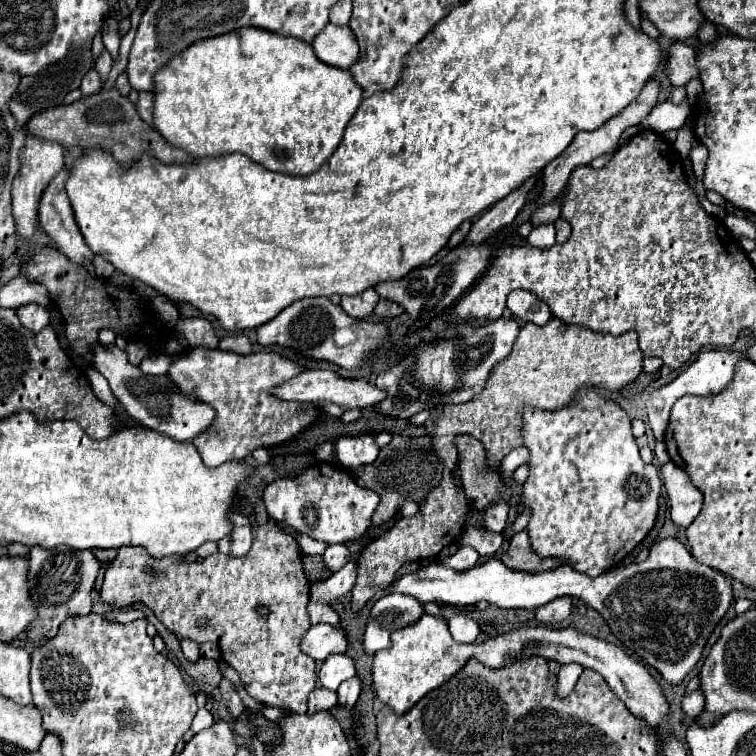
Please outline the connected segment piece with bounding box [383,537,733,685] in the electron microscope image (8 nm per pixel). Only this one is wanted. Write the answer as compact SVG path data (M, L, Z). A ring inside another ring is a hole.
M675 537L655 541L643 563L615 567L595 579L575 571L571 565L561 565L541 573L525 573L509 569L499 559L489 559L487 563L463 573L443 565L431 565L425 571L395 579L383 591L405 593L421 603L449 603L459 607L475 605L485 599L503 609L537 609L557 597L577 595L597 609L611 633L625 647L635 651L673 685L681 683L699 661L711 631L733 603L731 579L719 569L699 563Z

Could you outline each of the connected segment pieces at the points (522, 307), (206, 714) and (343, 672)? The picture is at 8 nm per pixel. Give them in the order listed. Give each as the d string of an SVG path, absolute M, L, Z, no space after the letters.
M515 289L507 297L507 309L513 313L513 317L523 321L533 321L537 325L545 325L551 319L549 307L531 291Z
M199 709L197 715L195 715L195 719L193 719L193 723L191 723L191 731L193 731L193 733L199 733L199 731L211 727L213 723L215 723L213 713L211 713L209 709Z
M333 653L329 655L319 669L319 683L331 691L335 691L341 681L349 679L355 675L355 665L353 659L343 655L343 653Z

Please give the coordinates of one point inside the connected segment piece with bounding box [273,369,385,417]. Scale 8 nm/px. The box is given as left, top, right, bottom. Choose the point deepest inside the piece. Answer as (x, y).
(335, 395)

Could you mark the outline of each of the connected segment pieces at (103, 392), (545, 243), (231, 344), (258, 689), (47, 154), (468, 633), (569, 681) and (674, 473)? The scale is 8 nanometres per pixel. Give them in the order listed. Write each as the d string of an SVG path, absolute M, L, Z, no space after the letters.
M91 367L91 369L87 371L87 377L89 377L89 381L91 381L93 393L95 393L101 401L105 401L107 405L115 407L115 405L117 405L117 399L113 397L113 393L111 393L111 389L109 389L107 381L103 379L103 375L101 375L97 369L93 369L93 367Z
M543 225L543 227L533 229L527 237L527 243L533 245L533 247L539 247L539 249L553 247L555 245L555 227L553 225Z
M235 335L235 337L225 337L219 341L221 351L233 351L239 355L249 355L251 353L251 341L245 335Z
M251 515L251 525L253 525L253 547L251 547L251 551L245 557L229 557L229 555L217 553L217 555L205 557L203 561L181 563L181 561L157 561L157 559L149 557L149 553L145 549L141 549L141 547L121 547L119 553L117 553L117 557L109 563L109 567L105 571L105 579L103 579L103 587L101 587L101 599L103 599L103 603L121 605L121 607L131 607L133 603L141 603L141 605L149 607L155 613L155 617L171 633L177 635L177 639L193 639L195 643L205 643L205 641L217 643L219 649L221 649L223 661L227 665L231 665L239 673L239 677L241 677L247 693L253 699L257 699L259 703L269 705L269 707L281 707L281 709L285 707L285 709L289 709L293 713L307 713L307 695L315 689L315 679L317 679L317 675L315 675L315 661L311 657L307 657L305 653L301 653L301 641L303 641L303 637L305 637L305 633L309 629L307 606L309 603L310 583L305 579L305 573L303 573L303 567L301 567L301 553L297 549L297 541L291 535L283 533L275 525L275 521L269 521L267 525L261 525L259 527L255 523L255 517L253 515Z
M27 137L27 145L21 151L21 169L13 181L11 197L13 197L13 217L15 217L15 233L23 237L25 241L31 239L39 227L39 203L45 187L51 183L51 179L63 169L63 147L59 143L45 143L33 137Z
M453 615L447 619L449 623L449 631L451 631L451 637L457 641L457 643L475 643L475 639L479 637L481 629L479 629L479 623L467 615Z
M577 663L561 665L561 669L557 673L557 685L555 685L555 695L559 699L565 699L573 691L573 685L577 683L581 671L583 671L583 667L577 665Z
M675 463L661 467L665 489L671 503L671 519L675 525L689 525L703 507L701 491L689 481L689 475Z

